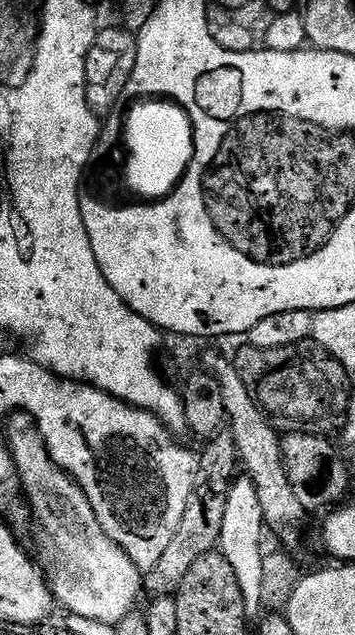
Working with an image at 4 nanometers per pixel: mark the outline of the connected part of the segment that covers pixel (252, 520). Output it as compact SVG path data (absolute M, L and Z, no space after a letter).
M248 477L235 478L224 505L224 529L220 533L218 547L220 553L232 565L236 581L240 581L240 593L244 593L247 612L254 613L262 607L260 584L264 582L264 548L262 548L262 531L264 532L264 509L260 509L260 497L256 497L256 485Z

